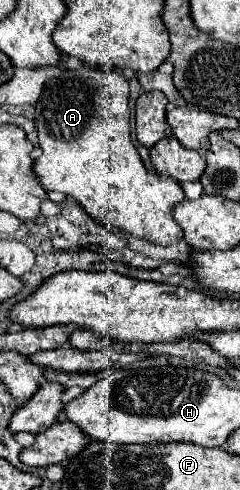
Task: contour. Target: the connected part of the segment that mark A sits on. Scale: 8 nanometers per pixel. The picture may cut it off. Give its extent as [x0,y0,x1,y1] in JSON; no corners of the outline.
[33,65,185,245]

